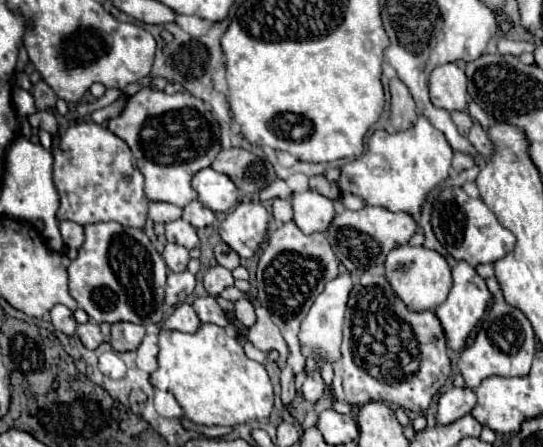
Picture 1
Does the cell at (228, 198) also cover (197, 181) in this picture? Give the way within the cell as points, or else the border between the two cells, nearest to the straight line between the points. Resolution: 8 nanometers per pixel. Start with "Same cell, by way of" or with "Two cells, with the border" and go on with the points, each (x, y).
Same cell, by way of (217, 191), (200, 185)

